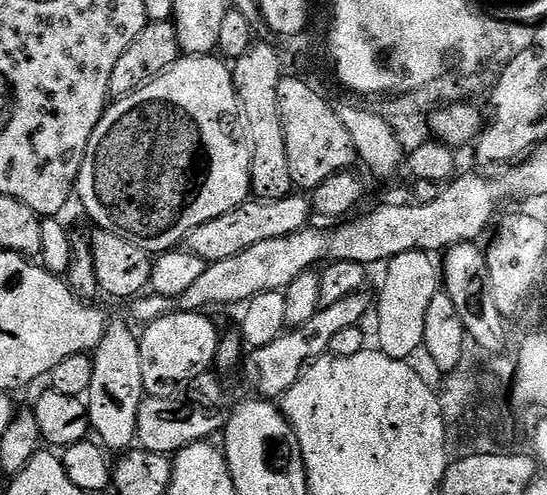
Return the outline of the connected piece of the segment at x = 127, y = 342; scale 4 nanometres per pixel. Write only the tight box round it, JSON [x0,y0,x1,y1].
[86,321,146,451]

